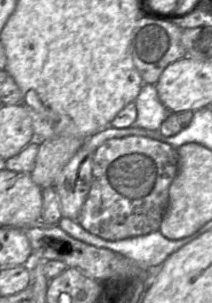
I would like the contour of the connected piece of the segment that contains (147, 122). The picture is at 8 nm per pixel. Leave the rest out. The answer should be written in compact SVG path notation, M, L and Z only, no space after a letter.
M143 84L135 104L137 118L133 127L159 130L161 124L172 113L160 101L156 86L153 84Z

